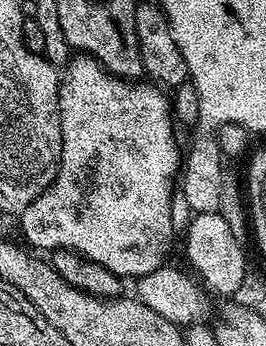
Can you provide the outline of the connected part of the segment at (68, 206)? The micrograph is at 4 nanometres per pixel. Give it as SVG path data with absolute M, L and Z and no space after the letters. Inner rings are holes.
M76 54L63 65L62 75L59 77L60 102L58 111L60 114L60 155L56 166L56 176L52 183L44 189L40 196L34 198L30 206L26 206L18 214L20 220L20 232L23 243L29 249L48 248L55 250L65 248L71 252L77 252L79 256L85 256L90 262L96 262L106 270L110 270L115 276L121 278L139 278L150 274L150 270L158 270L165 267L168 251L172 248L172 192L174 196L174 181L182 168L182 148L176 145L177 125L170 107L170 100L167 95L163 96L161 89L155 83L136 84L140 82L129 82L119 76L112 76L92 56Z

